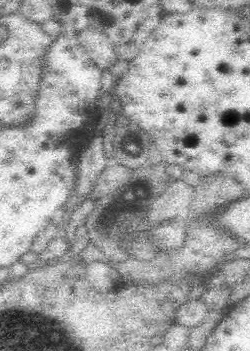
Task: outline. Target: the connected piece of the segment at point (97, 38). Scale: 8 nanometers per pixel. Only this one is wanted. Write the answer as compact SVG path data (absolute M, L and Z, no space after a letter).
M84 31L77 35L77 38L92 62L101 70L110 70L113 64L119 61L112 42L104 34L96 31Z

